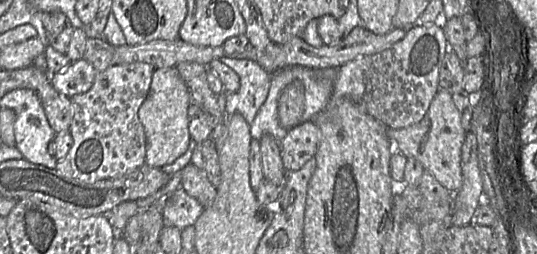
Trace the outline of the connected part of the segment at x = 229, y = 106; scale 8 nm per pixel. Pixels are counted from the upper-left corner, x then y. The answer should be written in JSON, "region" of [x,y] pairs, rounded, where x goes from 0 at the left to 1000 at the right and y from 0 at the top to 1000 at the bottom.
{"region":[[[417,217],[408,236],[432,268],[447,307],[445,350],[421,366],[419,445],[428,453],[443,441],[467,488],[497,386],[505,291],[467,232]]]}

